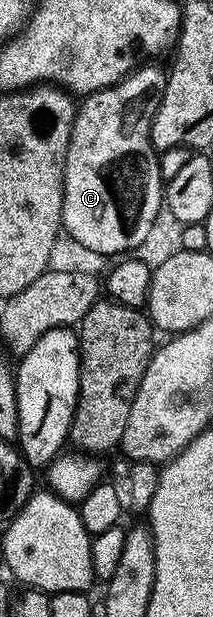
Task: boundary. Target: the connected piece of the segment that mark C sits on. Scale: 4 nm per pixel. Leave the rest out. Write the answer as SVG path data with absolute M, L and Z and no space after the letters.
M147 66L136 67L112 87L92 91L78 104L69 149L63 162L62 230L85 249L104 257L123 257L134 252L165 207L165 175L159 172L160 156L151 143L151 126L165 93L167 71Z

